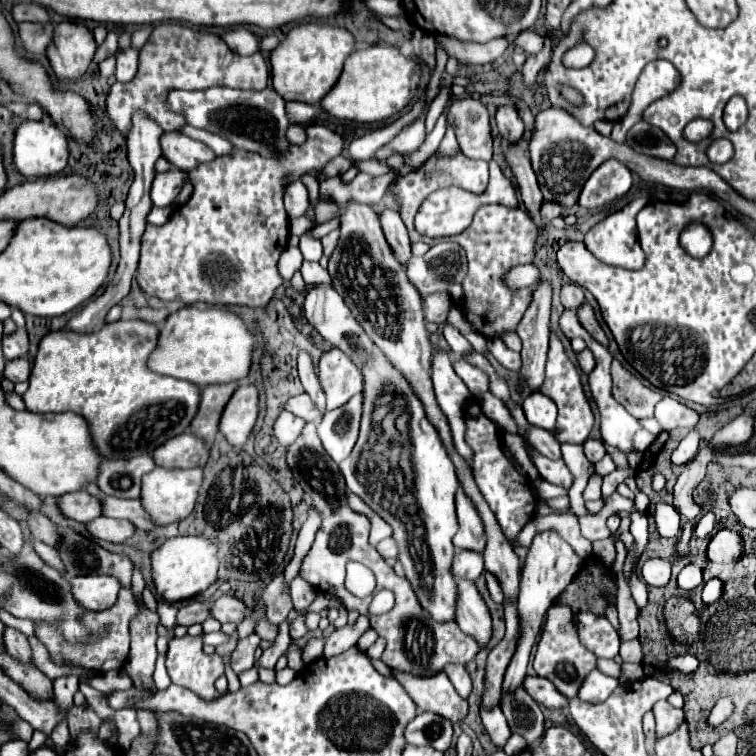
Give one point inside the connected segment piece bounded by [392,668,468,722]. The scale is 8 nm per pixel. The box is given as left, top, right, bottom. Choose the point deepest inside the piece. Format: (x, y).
(435, 693)

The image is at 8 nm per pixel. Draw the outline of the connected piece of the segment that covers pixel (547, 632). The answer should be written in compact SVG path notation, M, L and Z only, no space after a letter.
M552 604L548 608L546 624L542 628L538 650L536 650L536 656L534 656L534 670L536 670L536 674L542 676L542 678L548 678L556 686L556 690L560 694L564 694L566 698L574 698L578 694L578 688L580 688L582 680L594 668L596 668L596 654L586 650L582 646L582 642L578 640L576 628L572 624L572 610L570 610L570 606Z

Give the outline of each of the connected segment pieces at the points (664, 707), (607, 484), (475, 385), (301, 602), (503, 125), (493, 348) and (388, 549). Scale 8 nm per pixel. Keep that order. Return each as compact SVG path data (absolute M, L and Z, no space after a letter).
M660 700L652 708L656 716L656 738L664 738L680 728L680 722L684 722L684 710L672 708L666 700Z
M614 470L612 474L604 476L604 482L602 482L602 496L608 498L608 496L616 490L616 486L618 486L620 482L624 482L624 478L630 476L630 474L632 474L632 470Z
M456 360L452 364L452 368L464 380L464 384L468 386L468 390L472 394L478 394L480 396L480 394L484 394L488 390L488 376L482 370L478 370L476 366L468 364L466 360Z
M298 574L292 582L290 582L290 596L292 596L292 602L294 602L294 608L296 610L306 610L314 600L316 600L316 592L314 588Z
M500 106L496 112L496 122L498 130L504 142L520 142L524 134L524 122L520 120L518 112L514 106Z
M502 340L500 342L488 342L488 350L506 370L520 370L520 354L512 352Z
M392 538L382 540L376 548L378 548L378 552L380 552L384 558L396 558L396 556L398 556L398 548L396 548L396 542L394 542Z

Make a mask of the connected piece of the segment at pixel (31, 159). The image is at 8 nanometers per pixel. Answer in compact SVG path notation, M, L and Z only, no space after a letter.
M26 120L18 126L14 138L14 164L26 178L46 178L60 174L68 164L68 140L66 134L50 122Z

